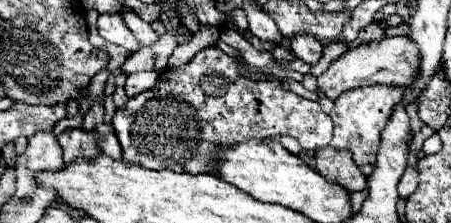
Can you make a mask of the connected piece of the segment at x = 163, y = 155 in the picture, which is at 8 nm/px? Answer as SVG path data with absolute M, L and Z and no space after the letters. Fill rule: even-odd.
M215 46L197 52L191 62L179 68L167 68L161 74L155 88L129 98L129 102L115 112L113 128L123 146L125 162L135 162L153 170L173 170L185 174L211 172L215 168L213 154L217 152L217 148L229 146L239 140L249 140L249 138L263 140L271 136L289 134L295 140L299 140L303 150L317 150L325 148L333 136L333 122L317 102L305 100L293 92L283 90L281 80L275 76L271 80L255 80L241 74L239 62ZM205 88L221 88L221 90L229 88L229 90L227 94L211 96L205 94Z

